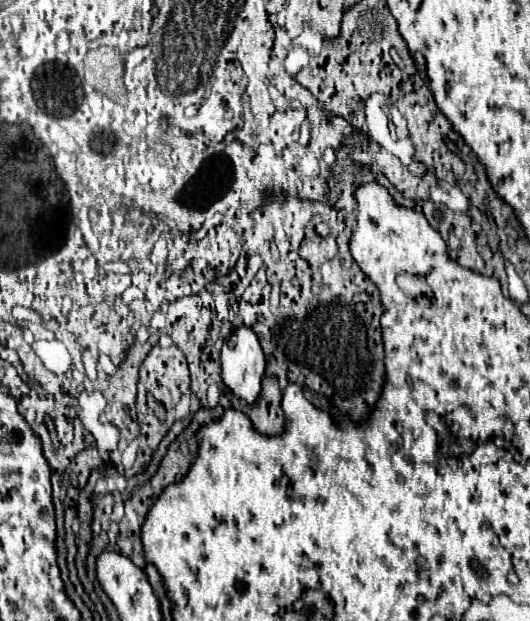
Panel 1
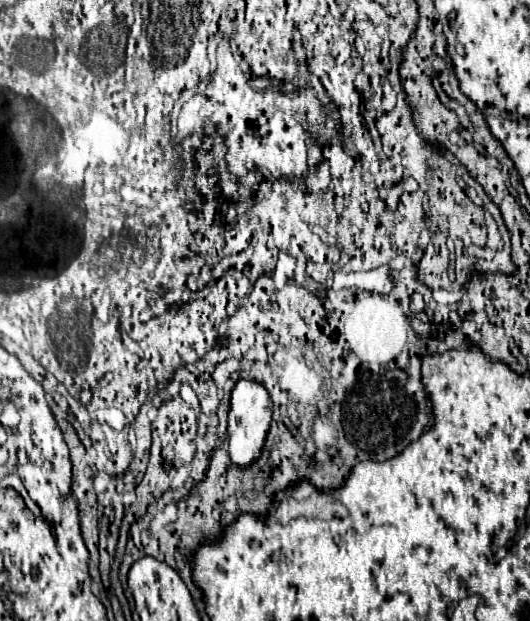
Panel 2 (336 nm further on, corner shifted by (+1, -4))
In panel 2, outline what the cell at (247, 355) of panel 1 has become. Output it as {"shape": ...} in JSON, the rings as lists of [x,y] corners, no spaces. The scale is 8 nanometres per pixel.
{"shape":[[[238,380],[236,388],[232,390],[232,408],[228,414],[228,456],[232,464],[246,468],[254,460],[258,460],[270,428],[270,416],[272,416],[272,408],[266,388],[258,382]]]}

